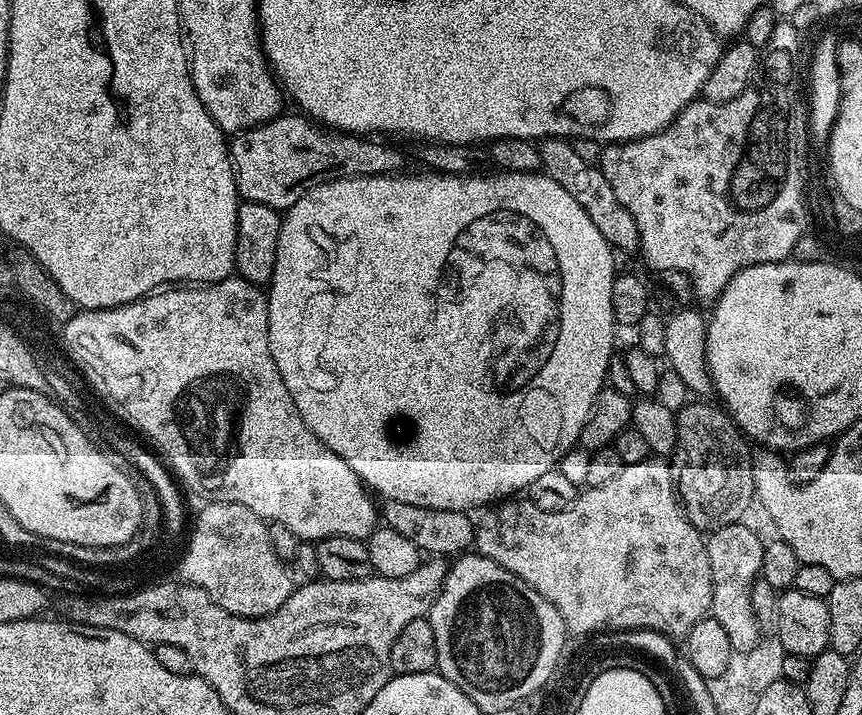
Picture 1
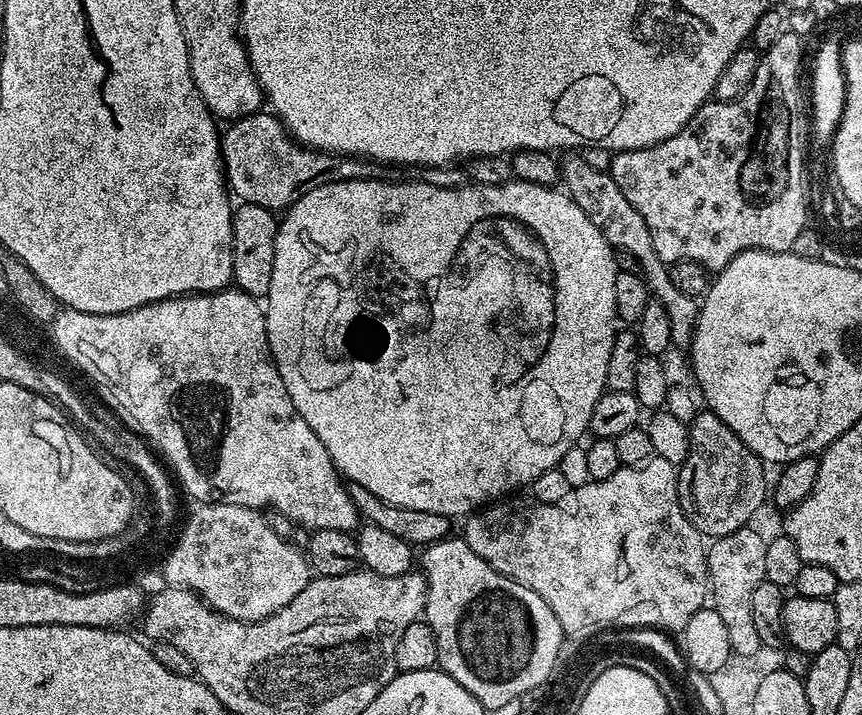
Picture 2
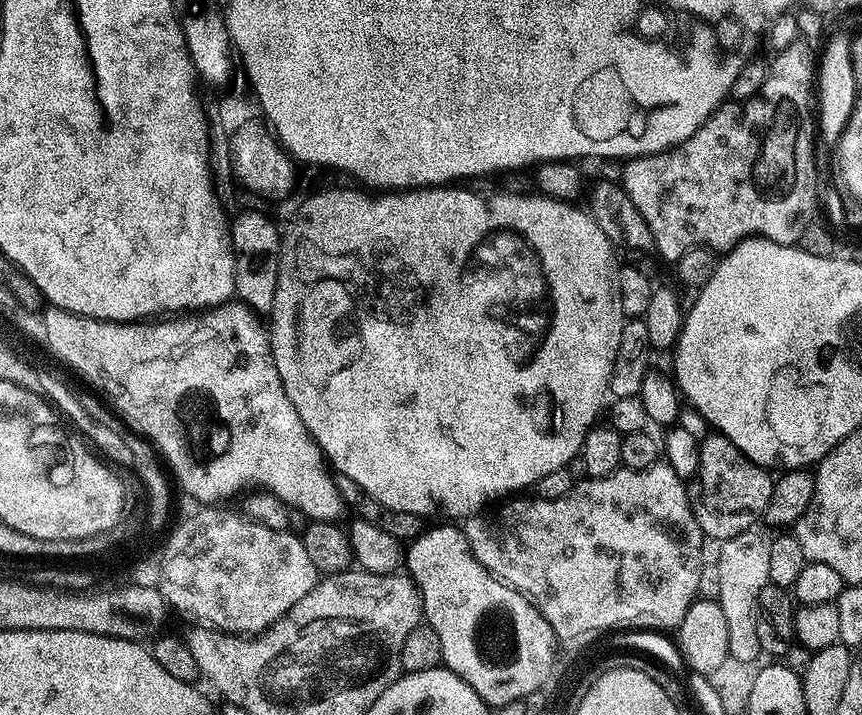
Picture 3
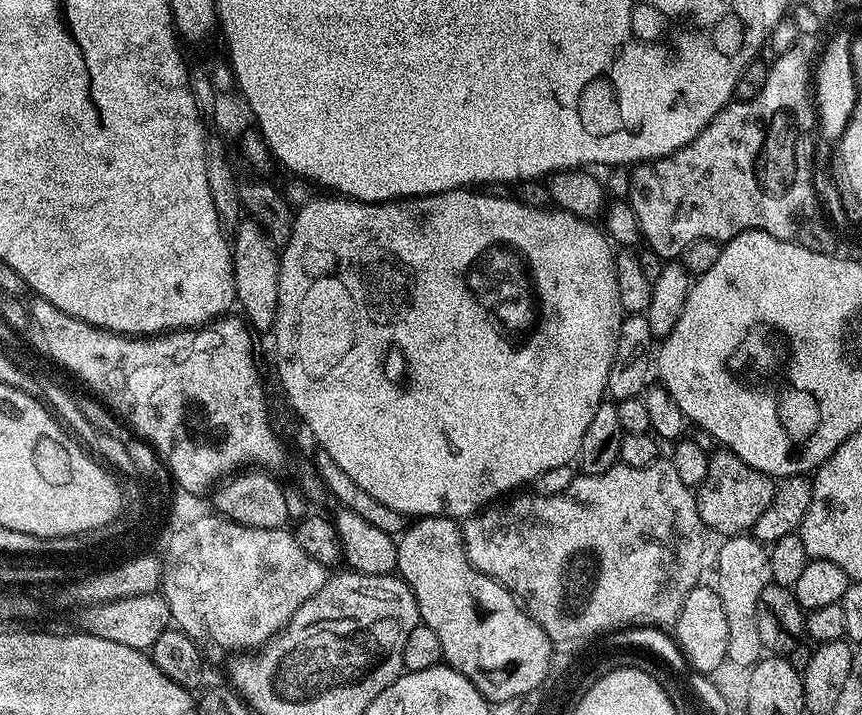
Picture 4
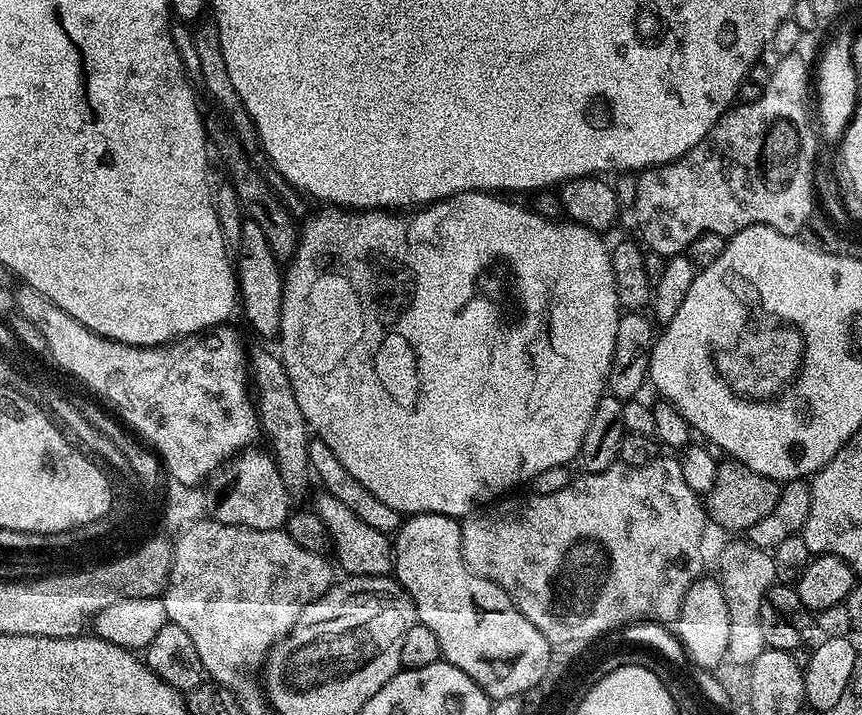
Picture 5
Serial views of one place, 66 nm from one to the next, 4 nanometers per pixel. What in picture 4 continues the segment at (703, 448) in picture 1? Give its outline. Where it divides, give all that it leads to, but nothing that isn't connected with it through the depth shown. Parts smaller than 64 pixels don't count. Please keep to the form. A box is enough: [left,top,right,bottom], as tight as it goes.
[698,446,776,537]

